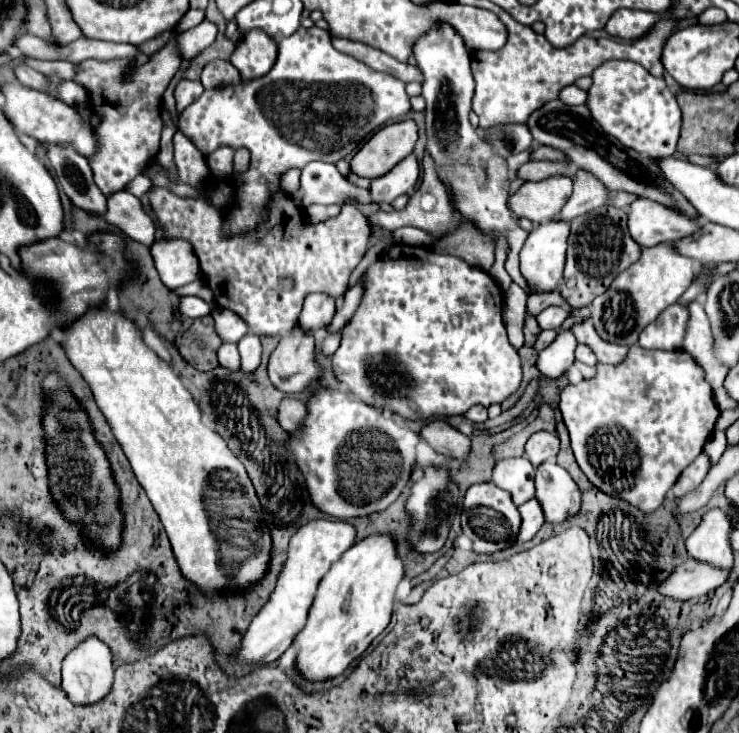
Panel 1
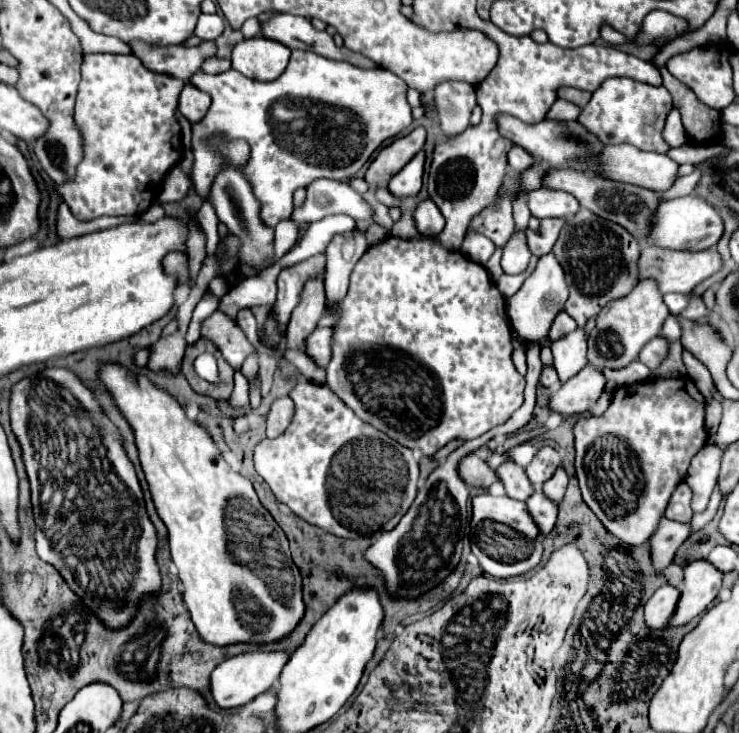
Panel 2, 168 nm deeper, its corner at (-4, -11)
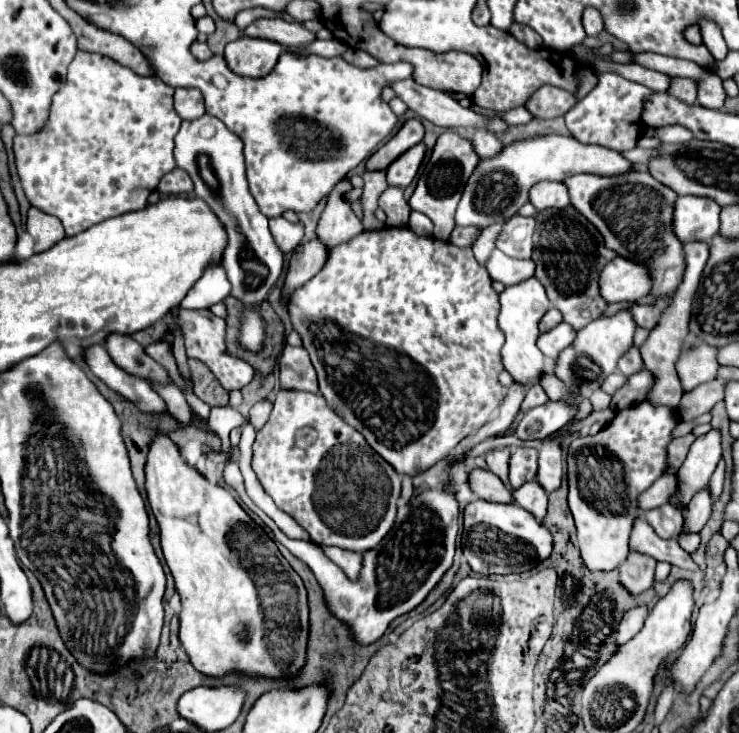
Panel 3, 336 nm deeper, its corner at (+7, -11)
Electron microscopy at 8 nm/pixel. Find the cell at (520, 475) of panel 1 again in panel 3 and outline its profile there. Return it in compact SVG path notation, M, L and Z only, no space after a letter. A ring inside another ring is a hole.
M504 447L504 449L492 449L486 453L486 463L488 463L488 469L498 475L502 479L504 485L510 487L510 481L508 481L508 461L510 461L510 453L512 449L510 447Z

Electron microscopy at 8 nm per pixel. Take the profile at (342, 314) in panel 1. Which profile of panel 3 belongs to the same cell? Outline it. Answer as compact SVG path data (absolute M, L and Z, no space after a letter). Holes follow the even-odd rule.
M286 345L280 357L280 385L282 389L298 389L318 393L318 381L308 351Z

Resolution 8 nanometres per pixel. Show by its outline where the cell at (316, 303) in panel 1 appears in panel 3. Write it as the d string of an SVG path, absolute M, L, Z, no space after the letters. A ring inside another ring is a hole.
M348 179L340 181L334 191L328 195L328 205L318 221L316 227L316 237L320 239L320 243L330 251L336 245L348 243L350 239L354 239L356 235L362 233L362 223L360 219L352 213L350 203L346 203L342 199L342 195L346 191L350 191L352 185L348 183Z

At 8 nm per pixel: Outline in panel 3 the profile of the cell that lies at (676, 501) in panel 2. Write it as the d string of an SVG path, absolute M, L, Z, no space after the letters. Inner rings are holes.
M664 503L656 509L650 509L644 513L646 521L652 525L652 529L662 537L662 539L672 539L678 535L678 531L684 525L684 517L672 503Z

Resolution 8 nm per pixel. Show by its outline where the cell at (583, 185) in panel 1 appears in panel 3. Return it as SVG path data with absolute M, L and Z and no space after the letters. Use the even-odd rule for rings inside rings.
M514 215L506 223L502 233L498 235L496 247L500 251L504 251L508 257L530 259L532 257L532 249L534 249L534 243L532 243L534 229L536 229L536 217Z

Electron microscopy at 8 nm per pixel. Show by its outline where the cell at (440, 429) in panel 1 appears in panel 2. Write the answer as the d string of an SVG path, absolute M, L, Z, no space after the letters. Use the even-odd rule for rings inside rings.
M475 453L473 455L467 455L461 465L459 465L459 475L461 479L467 483L467 485L473 485L473 487L483 487L483 489L489 489L493 483L499 481L497 473L485 463L481 461Z

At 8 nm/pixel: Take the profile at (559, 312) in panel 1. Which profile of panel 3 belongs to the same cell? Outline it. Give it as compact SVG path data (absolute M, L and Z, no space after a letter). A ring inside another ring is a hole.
M550 309L550 311L542 317L542 321L540 321L540 333L546 333L546 331L554 329L560 321L562 321L560 311L558 311L558 309Z

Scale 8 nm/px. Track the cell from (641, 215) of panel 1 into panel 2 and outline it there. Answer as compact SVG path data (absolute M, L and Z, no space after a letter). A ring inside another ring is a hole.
M695 195L663 201L657 209L651 233L647 237L647 245L663 247L663 249L679 249L679 251L707 251L717 245L723 235L723 219L707 201L695 199Z

